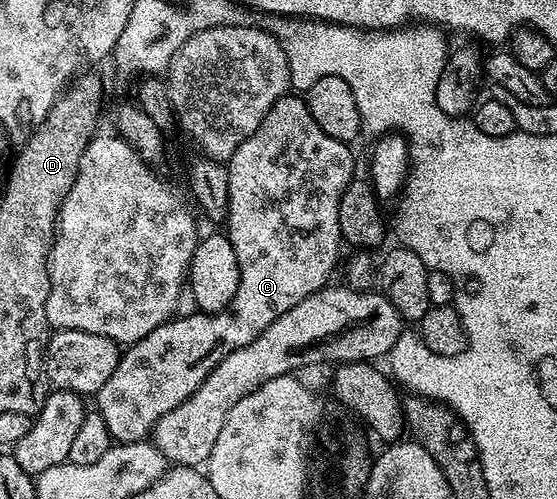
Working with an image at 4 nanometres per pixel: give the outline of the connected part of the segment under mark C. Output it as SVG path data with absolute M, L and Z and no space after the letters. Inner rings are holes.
M294 93L282 95L273 105L273 109L269 109L269 113L265 113L265 121L261 121L257 133L253 133L253 137L249 137L245 141L241 141L241 145L237 145L237 149L225 163L228 171L228 211L225 220L225 234L227 240L233 245L233 253L237 253L237 265L239 266L237 293L233 297L233 301L229 301L229 305L220 311L168 319L166 323L153 329L153 333L141 337L141 341L130 344L120 354L117 369L113 369L113 377L109 377L109 381L105 381L105 385L101 385L101 389L97 393L99 416L105 421L111 438L116 444L144 442L152 434L155 423L161 421L161 417L165 417L165 413L177 409L177 405L181 405L181 401L185 401L190 395L197 393L197 389L201 389L205 377L209 377L209 373L213 373L213 369L217 369L217 365L221 361L225 361L225 357L229 357L237 349L249 345L249 341L257 341L257 337L261 337L261 333L265 333L265 329L269 329L269 325L273 325L273 321L277 321L277 317L281 317L283 313L293 309L293 305L305 301L305 297L322 291L324 287L328 286L330 279L327 278L335 271L335 262L339 259L339 247L341 248L343 238L337 221L337 205L341 205L341 193L345 193L349 181L356 174L355 159L351 156L351 150L352 148L348 144L329 137L329 133L325 133L325 129L321 129L321 125L317 125L317 121L313 121L313 113L309 113L306 98L299 96L298 99Z

